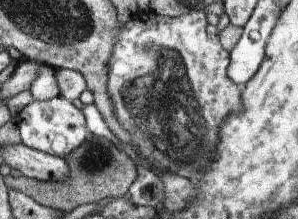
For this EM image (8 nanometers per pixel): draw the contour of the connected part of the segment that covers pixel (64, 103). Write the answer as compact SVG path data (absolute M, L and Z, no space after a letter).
M62 96L46 102L32 100L18 114L16 122L21 135L21 142L30 148L66 158L74 150L78 150L88 137L86 116L80 108L76 108L71 100Z

